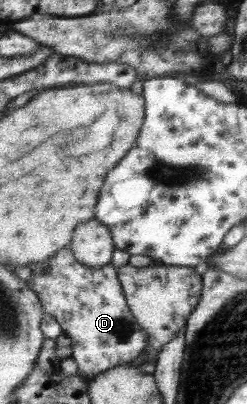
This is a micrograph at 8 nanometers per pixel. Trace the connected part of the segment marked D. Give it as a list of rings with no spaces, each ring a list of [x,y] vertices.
[[[67,249],[55,252],[46,261],[49,267],[43,274],[31,272],[31,279],[26,284],[39,297],[43,312],[51,315],[62,334],[69,338],[76,376],[91,379],[117,364],[138,363],[138,355],[148,346],[148,333],[141,331],[124,300],[115,266],[86,268]]]

